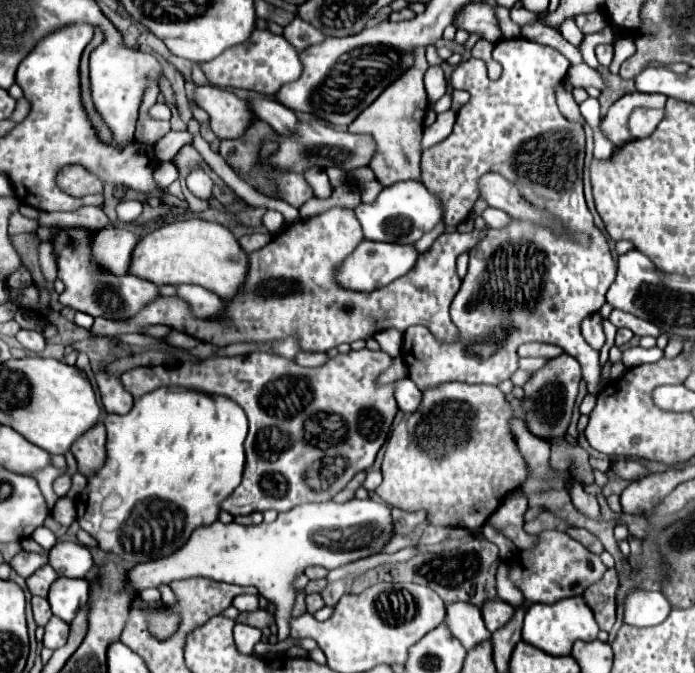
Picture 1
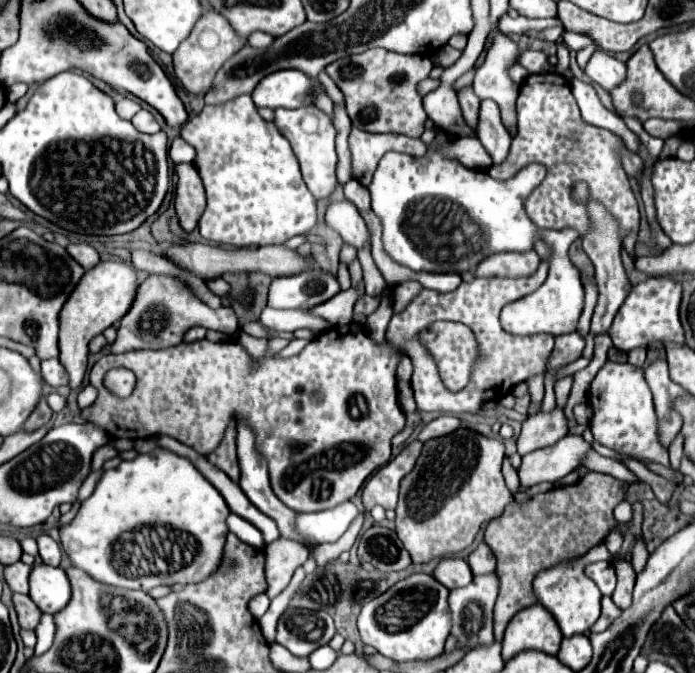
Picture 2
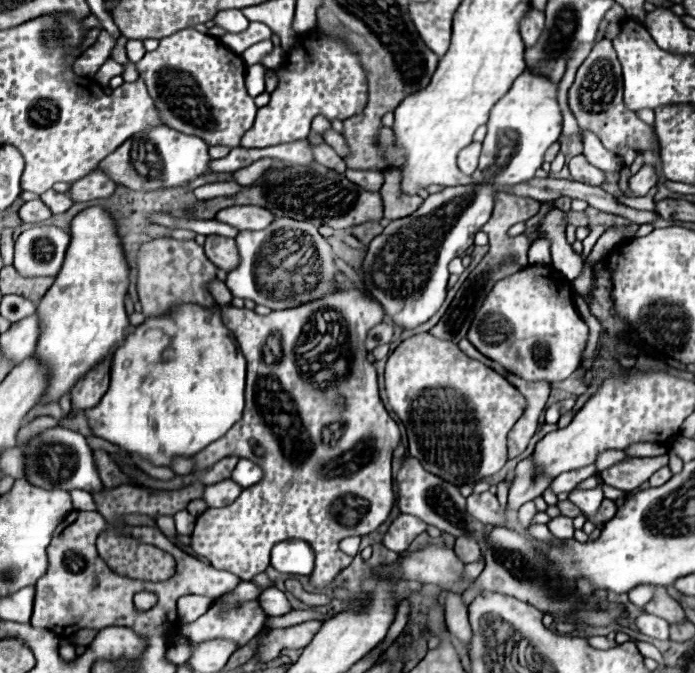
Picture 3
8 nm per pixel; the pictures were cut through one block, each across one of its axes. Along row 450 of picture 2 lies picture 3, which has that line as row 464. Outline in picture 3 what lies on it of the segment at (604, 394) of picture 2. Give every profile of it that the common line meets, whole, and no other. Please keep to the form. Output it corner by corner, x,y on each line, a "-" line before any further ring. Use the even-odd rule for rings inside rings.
650,456
650,458
630,458
626,462
614,464
602,470
604,484
616,486
618,490
634,490
644,484
656,470
668,466
668,456

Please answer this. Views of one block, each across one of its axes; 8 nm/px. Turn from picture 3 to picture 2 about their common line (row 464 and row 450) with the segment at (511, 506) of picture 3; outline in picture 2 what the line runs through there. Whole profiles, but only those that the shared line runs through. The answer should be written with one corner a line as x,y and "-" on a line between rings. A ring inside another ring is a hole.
554,408
550,414
534,414
528,416
522,424
522,432
516,440
516,448
518,454
528,454
532,450
538,448
546,448
556,444
560,438
564,438
568,434
568,426
566,426
566,418
564,412

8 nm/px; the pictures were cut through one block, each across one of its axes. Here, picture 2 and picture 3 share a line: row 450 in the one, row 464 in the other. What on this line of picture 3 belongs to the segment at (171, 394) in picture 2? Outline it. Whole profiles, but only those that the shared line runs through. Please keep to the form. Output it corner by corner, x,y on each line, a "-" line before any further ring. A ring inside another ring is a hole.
346,274
336,276
334,292
296,308
274,310
268,316
258,316
248,308
222,308
222,322
234,334
248,362
246,408
242,420
234,424
226,436
194,454
194,472
210,468
218,460
236,454
240,458
258,458
252,462
262,466
266,476
262,484
244,490
234,504
226,508
208,508
198,518
196,530
192,532
192,550
198,556
208,558
214,568
220,566
218,570
228,570
242,580
250,580
270,566
270,550
274,544
286,538
298,538
308,542
314,550
310,584
314,588
324,588
352,562
352,556
340,550
340,540
370,534
388,518
394,506
390,462
392,450
400,442
400,432
380,402
376,368
366,362
368,352
364,348
368,330
380,324
382,318
382,306
360,290
-
274,342
280,350
272,350
-
340,398
342,402
338,402
-
334,422
342,424
344,436
340,436
336,444
324,444
322,432

